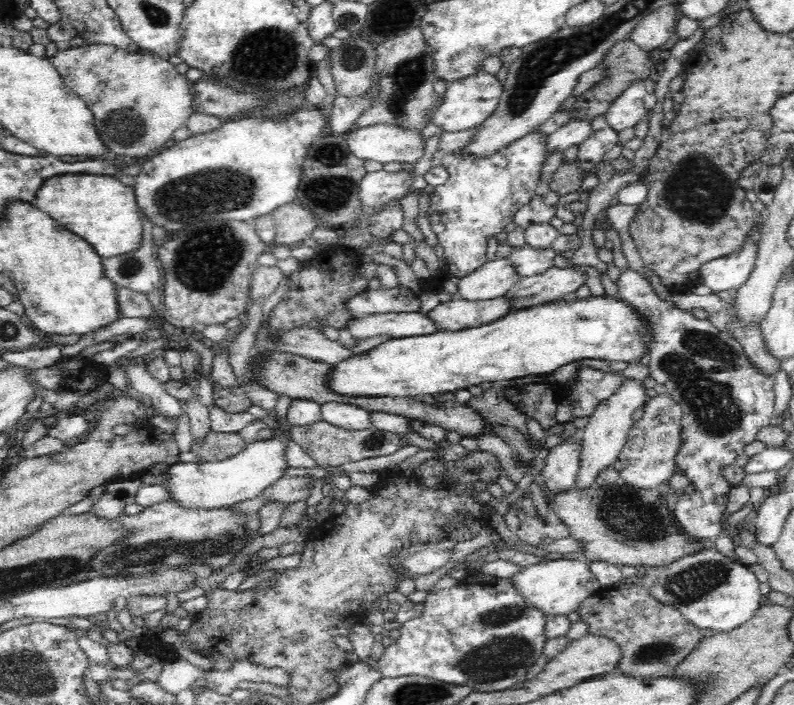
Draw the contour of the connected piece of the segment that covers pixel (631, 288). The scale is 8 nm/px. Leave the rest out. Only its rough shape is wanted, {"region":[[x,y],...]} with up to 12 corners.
{"region":[[632,266],[650,375],[683,410],[674,515],[716,539],[732,468],[776,416],[775,375]]}

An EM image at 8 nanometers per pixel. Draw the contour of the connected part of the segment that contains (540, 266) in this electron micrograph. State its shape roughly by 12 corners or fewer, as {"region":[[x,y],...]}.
{"region":[[513,247],[510,259],[523,277],[556,266],[550,248]]}

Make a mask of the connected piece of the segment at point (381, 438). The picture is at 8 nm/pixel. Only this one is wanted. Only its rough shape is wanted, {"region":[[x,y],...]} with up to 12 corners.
{"region":[[324,419],[288,433],[317,464],[344,466],[402,448],[374,426],[344,430]]}

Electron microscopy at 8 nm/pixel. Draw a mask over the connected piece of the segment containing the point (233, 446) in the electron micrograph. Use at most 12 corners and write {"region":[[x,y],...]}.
{"region":[[210,432],[192,452],[206,461],[232,458],[246,448],[238,433]]}

